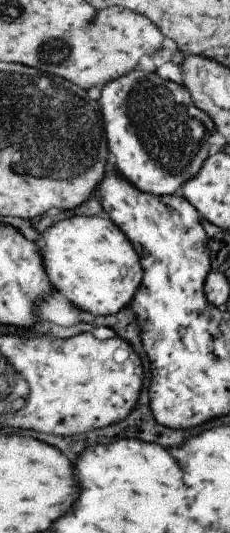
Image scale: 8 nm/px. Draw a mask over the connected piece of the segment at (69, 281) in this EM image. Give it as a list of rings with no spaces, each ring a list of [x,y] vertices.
[[[99,216],[70,217],[53,223],[40,234],[43,240],[43,247],[40,248],[41,263],[43,263],[43,269],[47,273],[47,279],[53,291],[61,294],[66,301],[71,301],[77,309],[93,315],[115,315],[117,311],[130,305],[143,279],[143,271],[141,271],[137,253],[133,251],[131,243],[112,221]]]

